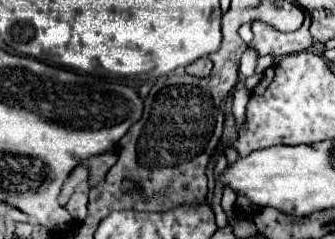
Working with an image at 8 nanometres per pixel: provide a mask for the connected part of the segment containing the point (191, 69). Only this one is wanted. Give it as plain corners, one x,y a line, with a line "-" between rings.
207,57
205,59
199,59
197,63
191,63
185,71
189,75
193,75
193,77
207,77
211,73
211,61

